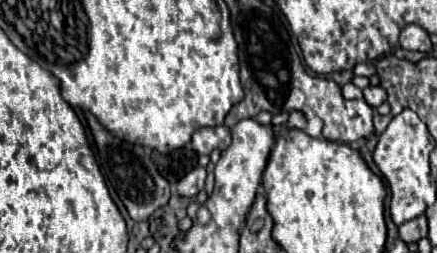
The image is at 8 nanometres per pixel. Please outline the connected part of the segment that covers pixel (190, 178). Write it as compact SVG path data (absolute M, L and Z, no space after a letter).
M197 166L195 170L191 170L189 174L185 174L181 178L181 182L177 184L177 194L179 196L195 196L197 192L201 192L205 188L205 168Z

